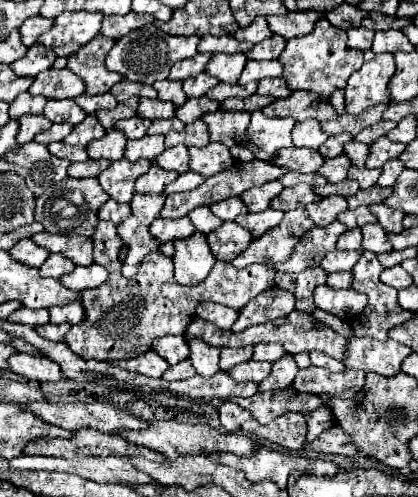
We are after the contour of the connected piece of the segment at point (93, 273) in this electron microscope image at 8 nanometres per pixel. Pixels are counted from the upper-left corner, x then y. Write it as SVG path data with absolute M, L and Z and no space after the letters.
M93 263L93 265L87 265L87 267L75 267L73 273L61 277L61 285L73 289L73 291L85 291L85 289L93 289L93 287L99 287L105 279L107 279L107 269Z

